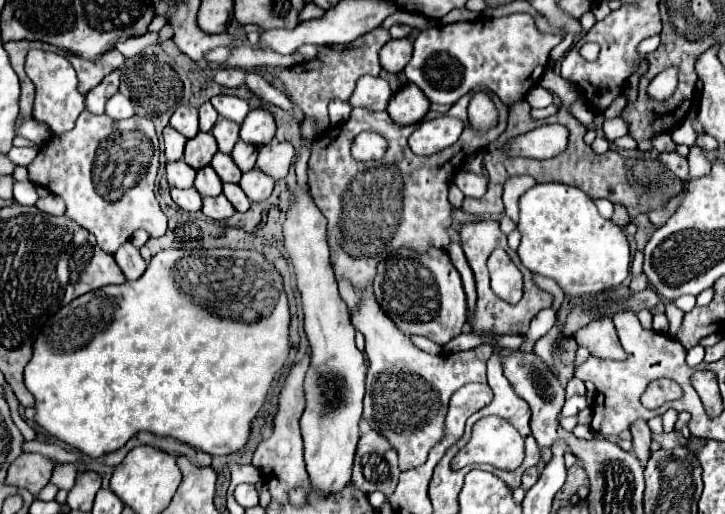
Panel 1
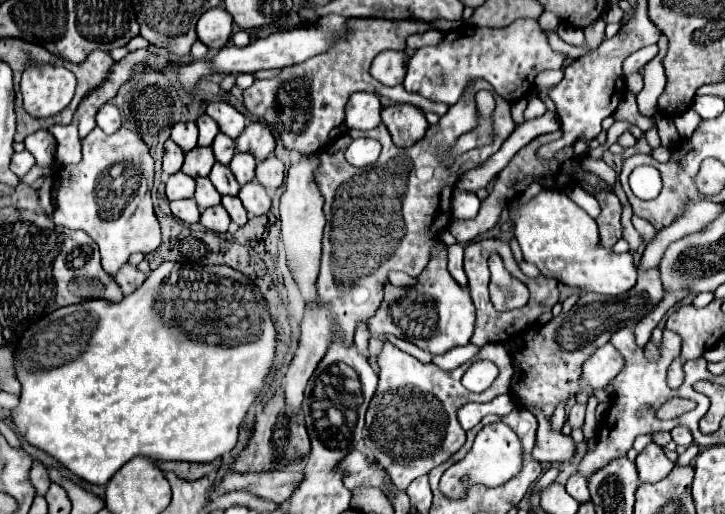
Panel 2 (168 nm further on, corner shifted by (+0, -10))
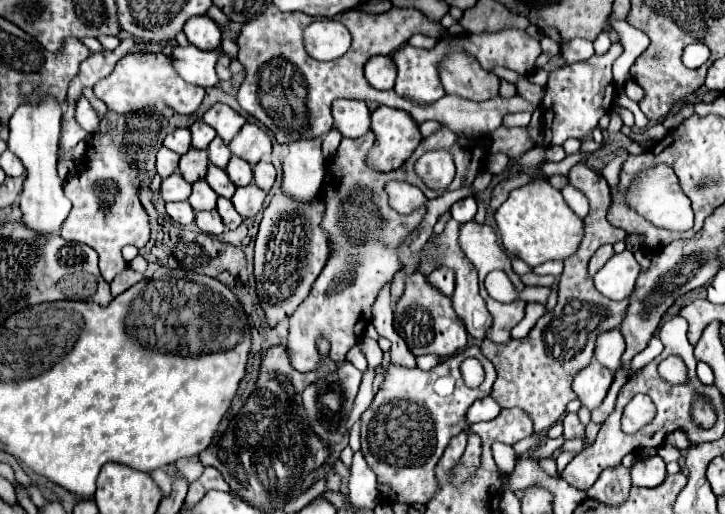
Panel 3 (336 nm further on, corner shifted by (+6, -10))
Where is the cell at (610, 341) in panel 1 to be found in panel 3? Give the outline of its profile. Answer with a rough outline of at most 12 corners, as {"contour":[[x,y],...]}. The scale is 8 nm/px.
{"contour":[[592,360],[574,376],[572,390],[588,410],[602,404],[612,372]]}

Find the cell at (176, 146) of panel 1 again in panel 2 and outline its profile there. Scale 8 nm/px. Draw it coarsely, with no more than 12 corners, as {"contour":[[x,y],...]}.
{"contour":[[166,140],[164,172],[176,174],[184,162],[184,150]]}

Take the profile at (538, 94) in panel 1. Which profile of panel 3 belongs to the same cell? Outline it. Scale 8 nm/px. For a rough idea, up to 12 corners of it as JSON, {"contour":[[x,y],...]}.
{"contour":[[530,112],[506,114],[502,126],[526,128]]}

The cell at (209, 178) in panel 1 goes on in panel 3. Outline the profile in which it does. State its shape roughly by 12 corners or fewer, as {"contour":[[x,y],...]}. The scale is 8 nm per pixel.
{"contour":[[204,180],[192,184],[194,212],[214,210],[216,198]]}

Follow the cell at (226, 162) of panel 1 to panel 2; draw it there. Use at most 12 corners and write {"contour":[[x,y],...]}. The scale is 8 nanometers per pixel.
{"contour":[[214,164],[208,178],[220,194],[240,190],[228,166]]}

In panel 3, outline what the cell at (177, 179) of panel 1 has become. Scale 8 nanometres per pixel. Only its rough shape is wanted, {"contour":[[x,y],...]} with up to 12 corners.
{"contour":[[180,172],[162,180],[166,202],[188,200],[192,186]]}

